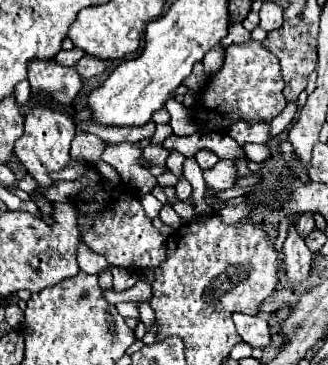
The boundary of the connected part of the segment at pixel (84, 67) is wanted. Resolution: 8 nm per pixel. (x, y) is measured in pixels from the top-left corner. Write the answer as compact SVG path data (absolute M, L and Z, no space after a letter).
M83 57L83 59L79 59L75 63L75 69L77 69L77 73L79 73L79 77L83 81L87 81L89 77L95 77L99 73L103 73L105 67L107 67L107 61L99 61L95 57Z

